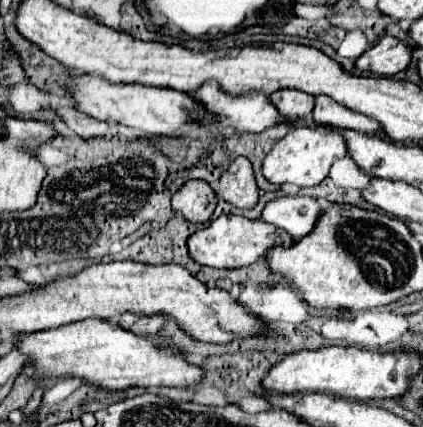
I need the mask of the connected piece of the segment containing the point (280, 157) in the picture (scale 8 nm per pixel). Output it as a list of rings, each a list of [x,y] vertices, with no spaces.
[[[317,124],[315,128],[295,128],[289,130],[283,140],[279,140],[263,162],[263,174],[273,184],[297,184],[297,186],[315,186],[327,178],[333,160],[347,156],[347,140],[343,136],[345,128]]]

